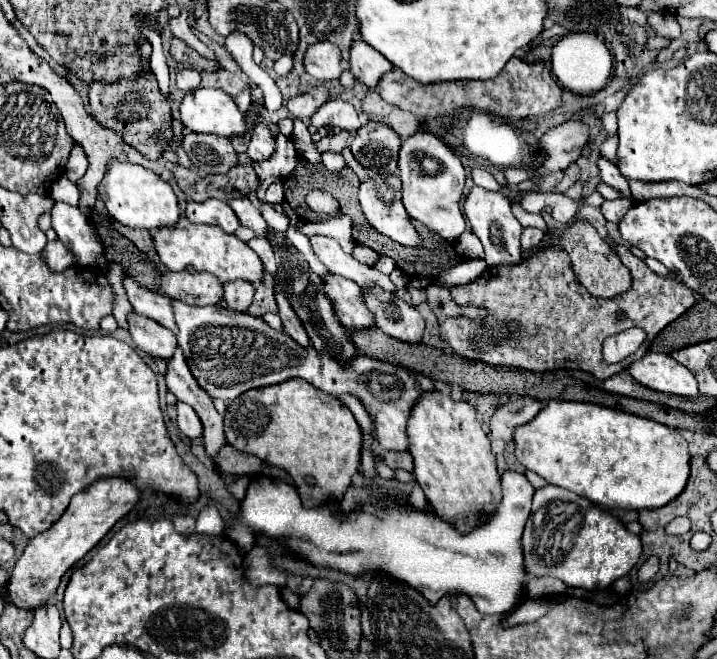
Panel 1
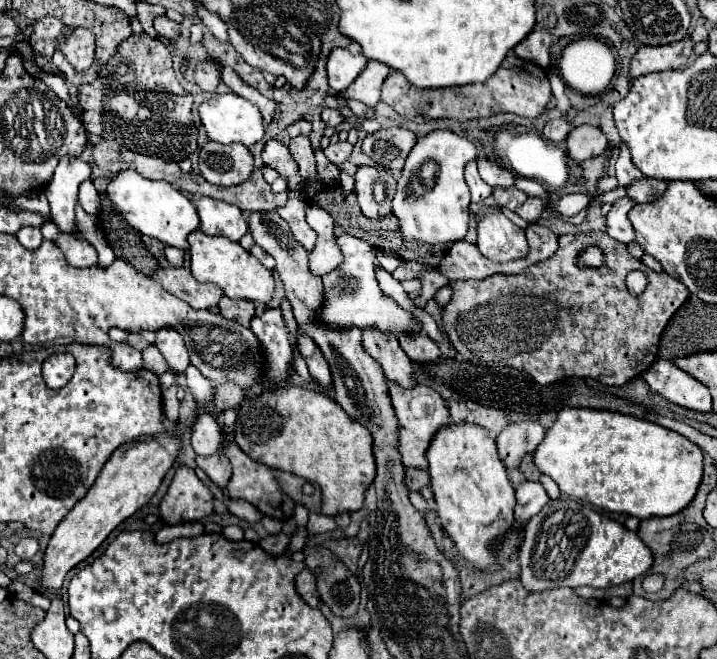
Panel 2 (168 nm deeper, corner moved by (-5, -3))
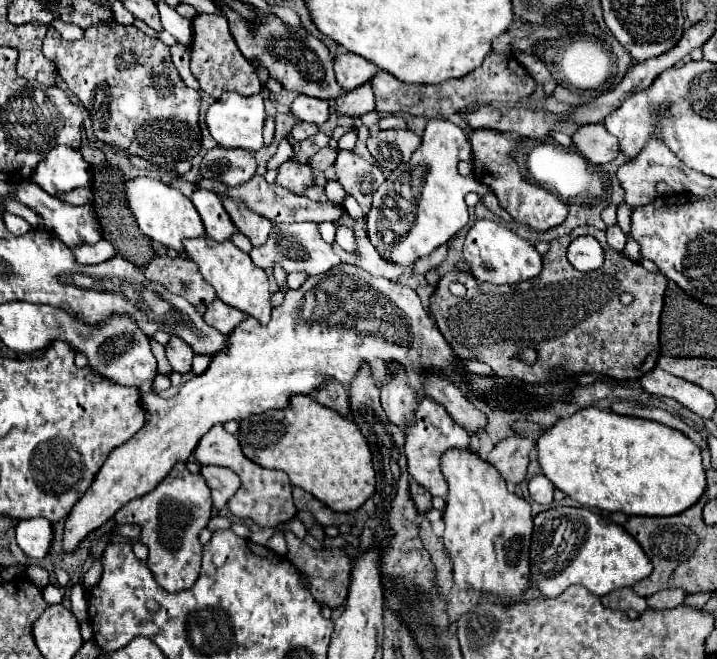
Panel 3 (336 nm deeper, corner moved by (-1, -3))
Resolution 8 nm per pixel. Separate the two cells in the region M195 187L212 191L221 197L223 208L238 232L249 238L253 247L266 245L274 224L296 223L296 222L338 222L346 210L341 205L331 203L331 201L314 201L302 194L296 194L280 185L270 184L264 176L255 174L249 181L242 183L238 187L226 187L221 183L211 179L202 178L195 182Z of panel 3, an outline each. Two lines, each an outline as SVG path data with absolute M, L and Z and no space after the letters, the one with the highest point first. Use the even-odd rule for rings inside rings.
M255 174L249 181L242 183L238 187L226 187L221 183L213 181L211 179L202 178L200 181L195 182L195 187L198 189L205 189L212 191L216 195L222 197L230 197L232 201L239 202L246 205L247 209L258 213L267 218L268 221L272 221L273 224L278 223L296 223L296 222L338 222L346 210L341 205L331 203L331 201L314 201L308 199L302 194L296 194L285 189L280 185L270 184L264 176Z
M222 196L221 202L223 208L227 210L229 218L233 221L233 225L238 232L249 238L253 247L267 244L274 226L272 221L247 209L246 205L232 201L230 197Z

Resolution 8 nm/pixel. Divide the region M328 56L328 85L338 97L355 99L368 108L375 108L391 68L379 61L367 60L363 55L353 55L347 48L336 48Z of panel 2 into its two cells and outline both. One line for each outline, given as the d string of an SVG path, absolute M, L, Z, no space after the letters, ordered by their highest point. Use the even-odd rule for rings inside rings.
M336 48L328 56L328 85L338 94L359 78L368 64L367 57L353 55L347 48Z
M368 60L367 67L363 70L361 76L338 94L338 97L345 100L355 99L355 101L360 101L366 104L368 108L373 109L380 102L382 85L390 72L392 72L391 68L384 63Z

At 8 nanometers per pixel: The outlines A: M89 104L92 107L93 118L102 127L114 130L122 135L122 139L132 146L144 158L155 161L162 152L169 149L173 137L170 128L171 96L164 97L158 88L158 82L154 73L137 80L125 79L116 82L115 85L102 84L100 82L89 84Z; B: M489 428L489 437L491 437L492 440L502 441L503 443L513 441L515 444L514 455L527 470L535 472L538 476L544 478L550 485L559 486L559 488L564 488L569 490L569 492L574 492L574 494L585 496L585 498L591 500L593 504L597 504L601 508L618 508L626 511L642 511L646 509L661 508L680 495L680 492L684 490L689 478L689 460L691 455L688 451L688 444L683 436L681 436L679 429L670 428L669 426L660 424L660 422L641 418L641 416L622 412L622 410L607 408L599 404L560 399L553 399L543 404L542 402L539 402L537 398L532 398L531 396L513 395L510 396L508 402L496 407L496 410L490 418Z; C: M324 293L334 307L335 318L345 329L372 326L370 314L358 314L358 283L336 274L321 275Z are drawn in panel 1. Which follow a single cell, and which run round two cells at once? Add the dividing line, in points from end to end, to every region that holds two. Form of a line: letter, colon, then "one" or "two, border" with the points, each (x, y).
A: one
B: two, border (544, 404), (534, 417), (522, 423), (513, 431), (513, 440)
C: one

